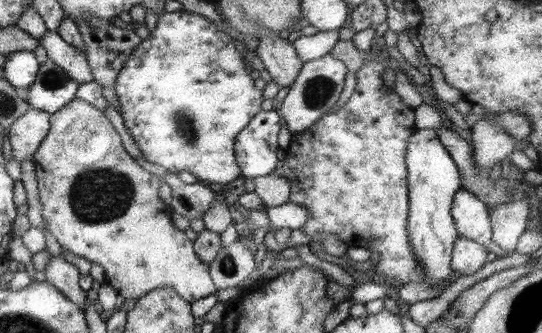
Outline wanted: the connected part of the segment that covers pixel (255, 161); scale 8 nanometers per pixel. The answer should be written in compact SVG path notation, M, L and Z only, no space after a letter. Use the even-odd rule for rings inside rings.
M259 111L239 132L234 154L242 176L257 178L270 175L277 167L277 134L283 125L277 111Z

